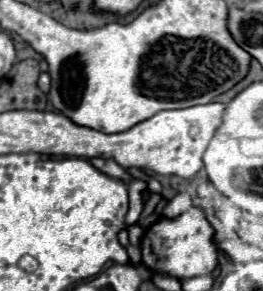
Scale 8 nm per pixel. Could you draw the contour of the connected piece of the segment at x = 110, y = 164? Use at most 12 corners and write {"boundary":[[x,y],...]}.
{"boundary":[[92,157],[102,173],[130,181],[130,175],[114,159]]}

